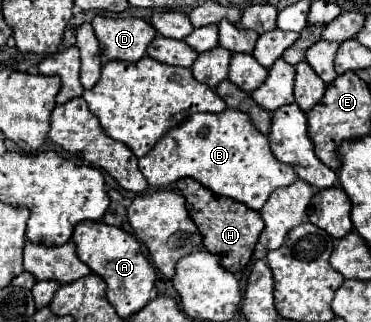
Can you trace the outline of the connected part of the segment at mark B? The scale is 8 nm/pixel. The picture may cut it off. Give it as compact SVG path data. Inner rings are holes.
M225 109L221 113L197 113L185 123L175 125L147 155L139 159L139 171L153 187L171 185L183 177L197 179L213 193L231 197L255 211L265 205L267 197L275 189L291 185L297 177L293 167L275 159L269 149L267 135L257 133L251 119L235 109Z

